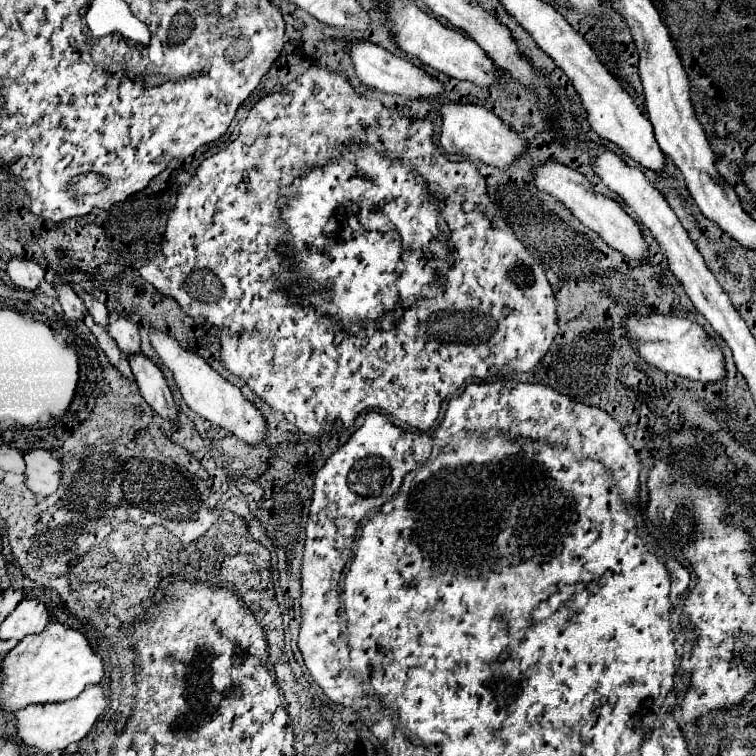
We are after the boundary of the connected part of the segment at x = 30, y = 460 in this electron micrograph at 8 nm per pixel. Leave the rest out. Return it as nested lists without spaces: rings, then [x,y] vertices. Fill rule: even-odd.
[[[33,448],[25,452],[25,484],[31,492],[49,496],[57,490],[61,478],[61,464],[49,450]]]

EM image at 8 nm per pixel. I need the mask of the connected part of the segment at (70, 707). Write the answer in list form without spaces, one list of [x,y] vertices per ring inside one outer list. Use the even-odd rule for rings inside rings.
[[[87,686],[85,692],[81,692],[81,696],[67,700],[63,704],[31,704],[15,712],[15,740],[29,748],[41,750],[43,754],[65,750],[69,744],[79,742],[93,728],[105,706],[107,702],[101,686]]]

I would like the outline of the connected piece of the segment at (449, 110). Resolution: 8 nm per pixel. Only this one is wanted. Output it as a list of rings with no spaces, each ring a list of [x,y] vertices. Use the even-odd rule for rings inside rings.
[[[437,102],[435,108],[439,110],[439,116],[441,116],[439,144],[447,154],[469,156],[485,164],[491,164],[495,168],[505,168],[527,146],[527,142],[517,132],[513,132],[503,120],[499,120],[493,112],[481,106],[459,104],[459,102]]]

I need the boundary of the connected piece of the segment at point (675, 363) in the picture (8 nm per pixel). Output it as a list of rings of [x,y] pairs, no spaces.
[[[663,314],[625,316],[623,328],[637,356],[649,366],[659,368],[661,372],[677,374],[701,382],[717,382],[725,376],[721,348],[705,334],[705,330],[699,324],[691,320],[683,320],[677,316],[663,316]]]

